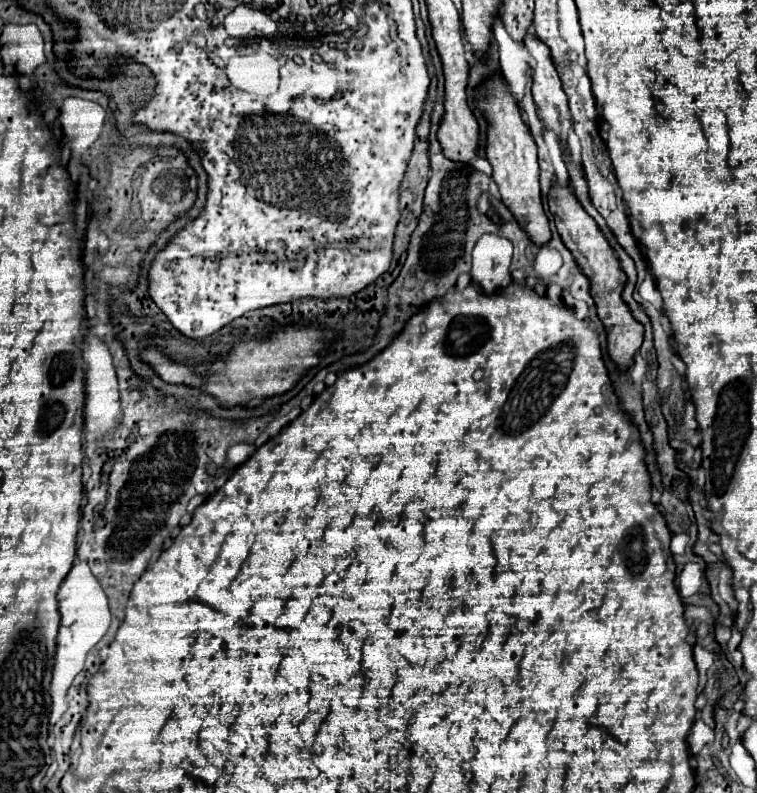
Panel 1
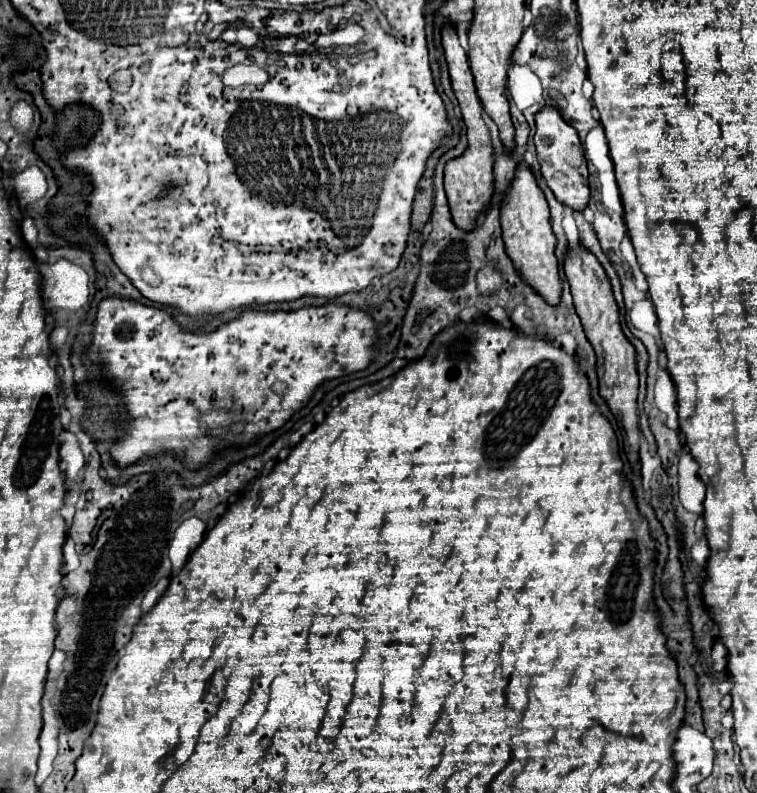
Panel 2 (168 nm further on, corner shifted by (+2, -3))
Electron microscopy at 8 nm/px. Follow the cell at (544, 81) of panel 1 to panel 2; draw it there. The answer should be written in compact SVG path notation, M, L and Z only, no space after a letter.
M543 107L543 111L537 113L535 123L537 123L537 131L533 141L537 147L537 159L547 187L553 191L559 203L571 207L573 211L583 211L589 205L591 195L589 195L589 181L587 181L589 177L587 161L577 131L571 125L567 125L561 113L553 107Z

